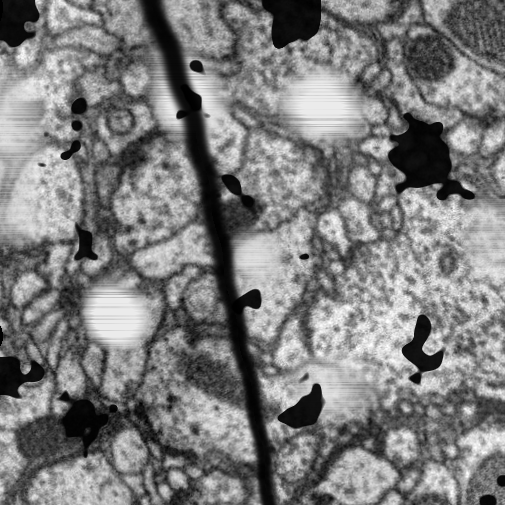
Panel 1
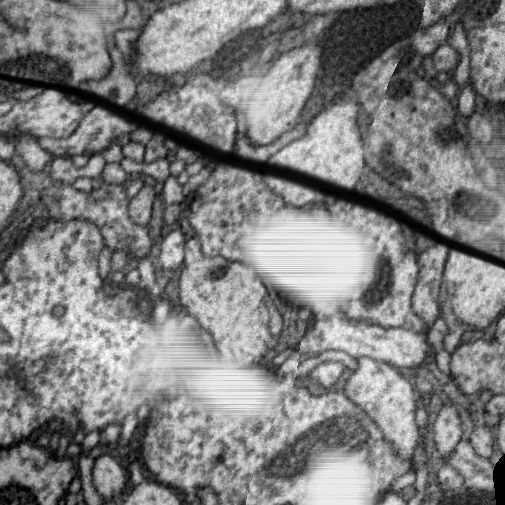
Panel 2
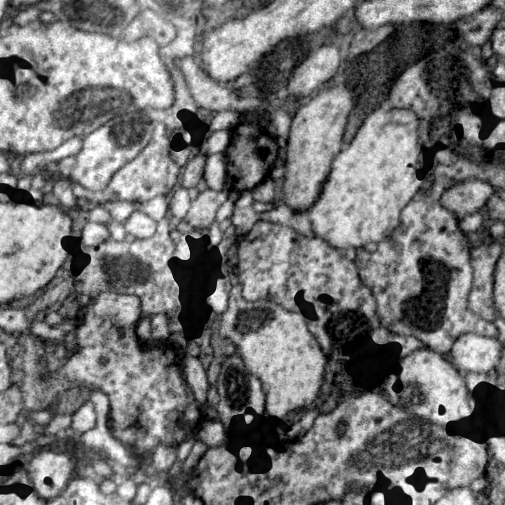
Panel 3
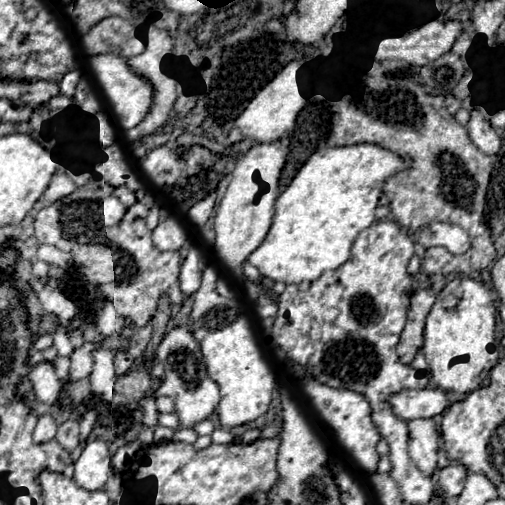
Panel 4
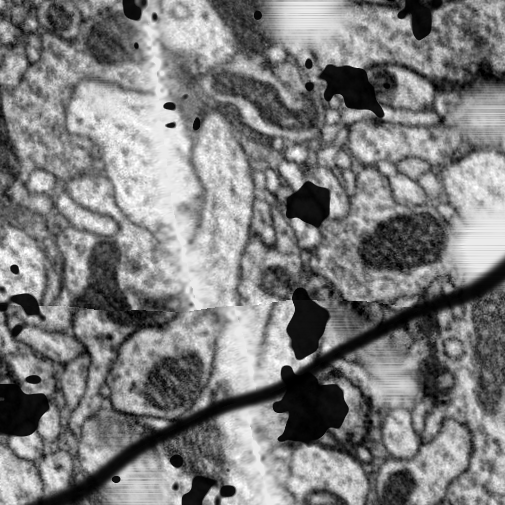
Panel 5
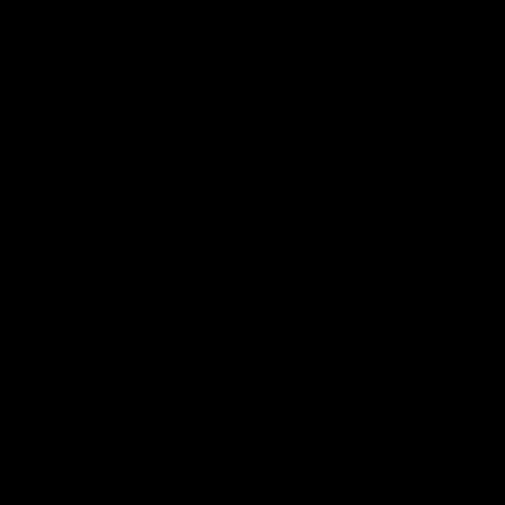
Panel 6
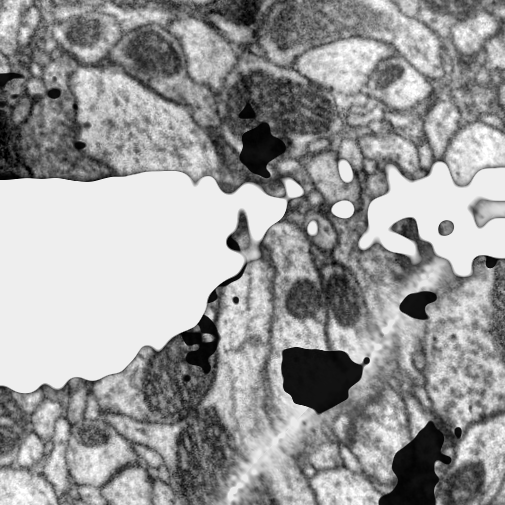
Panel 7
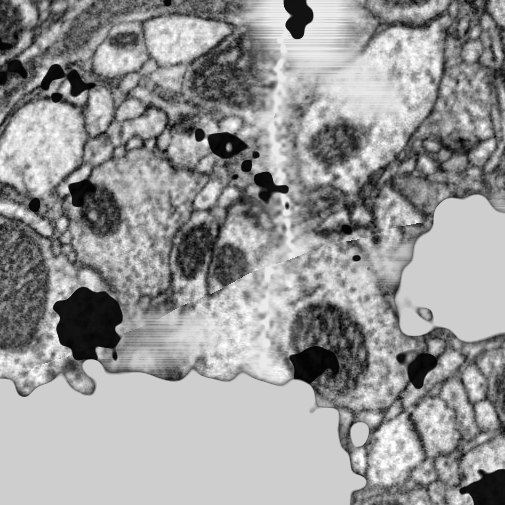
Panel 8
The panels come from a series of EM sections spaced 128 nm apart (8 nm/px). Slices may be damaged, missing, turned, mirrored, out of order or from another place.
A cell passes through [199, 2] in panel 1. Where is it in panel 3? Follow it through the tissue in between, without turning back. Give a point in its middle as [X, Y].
[315, 137]

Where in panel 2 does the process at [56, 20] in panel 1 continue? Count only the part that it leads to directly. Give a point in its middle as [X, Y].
[466, 97]

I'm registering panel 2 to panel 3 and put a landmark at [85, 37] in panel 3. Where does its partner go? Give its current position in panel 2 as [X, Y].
[41, 7]

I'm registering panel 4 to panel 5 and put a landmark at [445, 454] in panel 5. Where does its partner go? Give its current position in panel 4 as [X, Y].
[46, 474]

